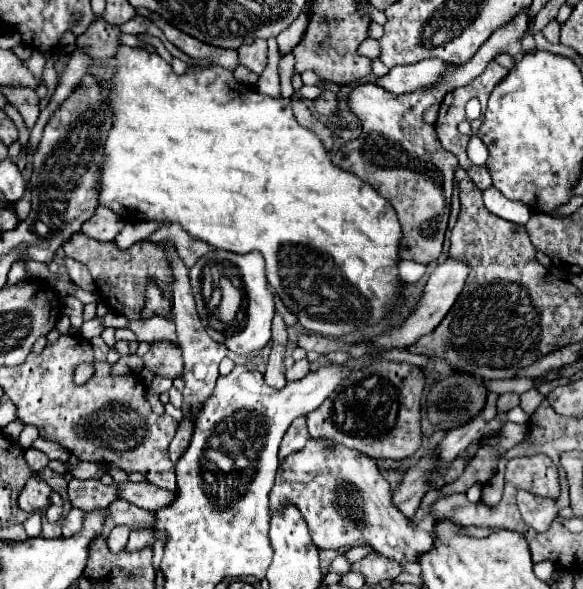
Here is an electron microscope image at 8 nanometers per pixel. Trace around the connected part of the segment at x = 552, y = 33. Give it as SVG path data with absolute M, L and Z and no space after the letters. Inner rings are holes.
M556 19L548 21L548 25L544 27L544 37L550 41L550 43L558 43L558 37L560 37L560 23Z

